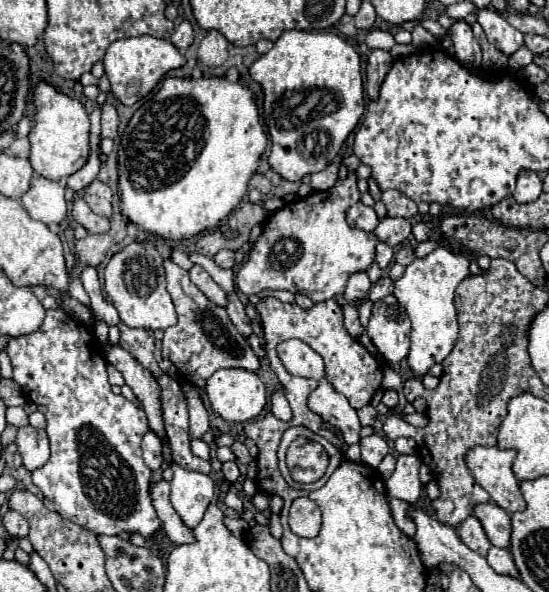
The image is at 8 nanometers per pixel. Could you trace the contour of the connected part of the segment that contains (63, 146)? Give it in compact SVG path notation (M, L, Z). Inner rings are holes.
M39 81L31 91L31 101L35 105L33 129L29 133L31 153L29 163L35 173L51 181L61 181L75 173L89 155L89 115L79 99L61 93L47 81Z

